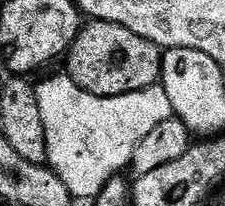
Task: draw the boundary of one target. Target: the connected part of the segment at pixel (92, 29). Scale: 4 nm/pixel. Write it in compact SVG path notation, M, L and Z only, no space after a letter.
M90 19L80 27L78 36L68 50L65 62L68 62L69 66L65 70L68 77L83 91L102 98L112 98L130 90L139 91L156 85L163 76L163 55L164 51L159 46L126 27L109 21Z

